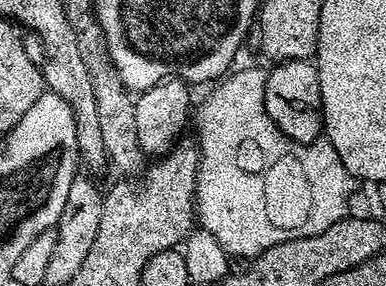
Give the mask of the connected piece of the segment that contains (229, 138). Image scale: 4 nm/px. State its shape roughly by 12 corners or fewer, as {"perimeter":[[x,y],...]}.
{"perimeter":[[265,67],[209,89],[196,220],[239,258],[345,220],[354,176],[288,139]]}

